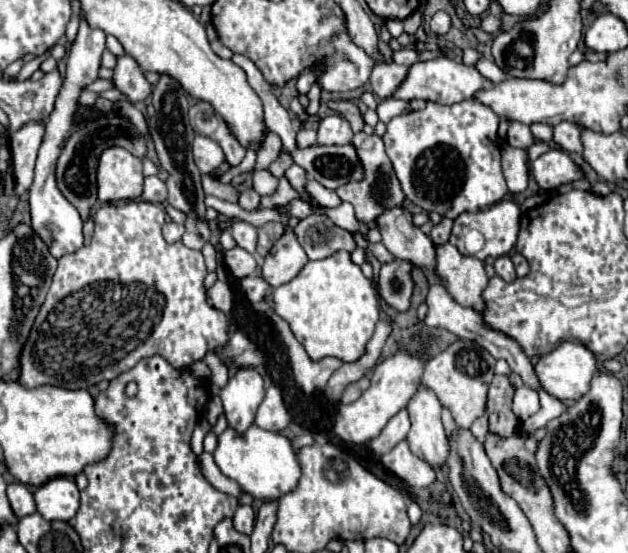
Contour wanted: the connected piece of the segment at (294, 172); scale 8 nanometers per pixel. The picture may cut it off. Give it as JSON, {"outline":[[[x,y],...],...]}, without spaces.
{"outline":[[[291,165],[287,171],[285,171],[285,177],[287,181],[291,183],[291,187],[299,193],[299,199],[301,201],[307,201],[311,207],[319,207],[319,203],[305,191],[305,183],[307,183],[307,177],[305,177],[305,171],[299,167],[299,165]]]}

